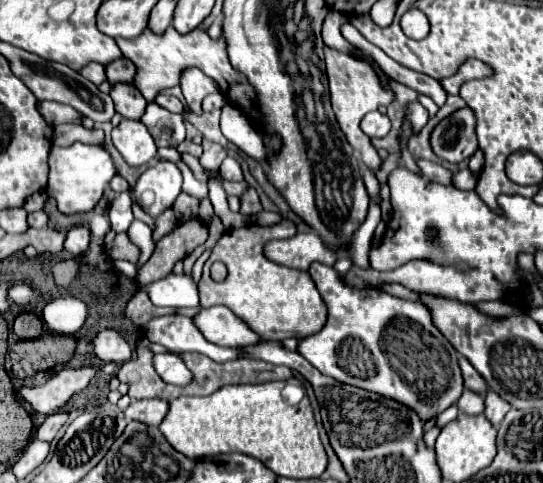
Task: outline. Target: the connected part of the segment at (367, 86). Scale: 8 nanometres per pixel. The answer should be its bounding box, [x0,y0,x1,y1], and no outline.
[324,49,394,171]

